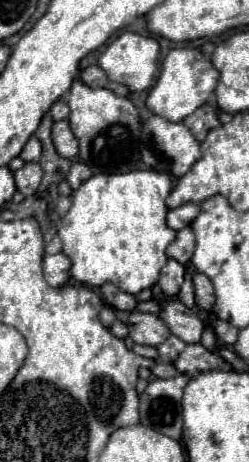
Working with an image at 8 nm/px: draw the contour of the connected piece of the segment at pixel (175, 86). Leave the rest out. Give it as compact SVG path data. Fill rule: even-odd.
M175 48L165 56L161 64L161 74L157 78L157 84L149 92L145 106L157 116L165 116L165 120L183 122L185 116L193 114L201 104L207 104L213 98L217 80L219 80L219 72L213 68L209 58L201 54L201 50Z

